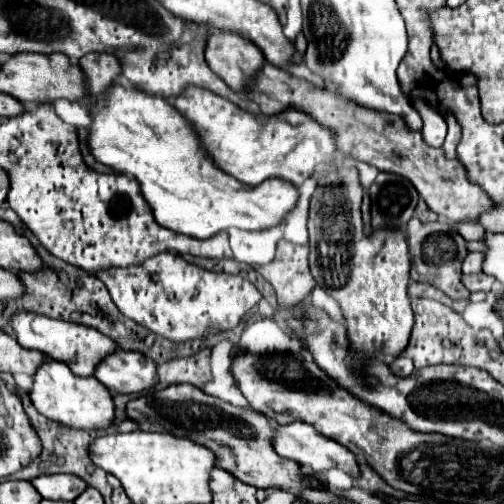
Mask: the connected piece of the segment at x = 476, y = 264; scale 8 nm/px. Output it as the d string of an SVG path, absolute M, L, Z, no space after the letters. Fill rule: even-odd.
M472 252L464 258L462 262L462 272L464 274L472 274L472 272L480 272L482 270L482 252Z

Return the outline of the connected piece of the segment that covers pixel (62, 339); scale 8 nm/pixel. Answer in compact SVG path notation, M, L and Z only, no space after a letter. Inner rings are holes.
M16 312L10 318L10 326L16 334L16 340L22 348L32 348L48 354L52 360L68 364L68 368L78 376L92 376L96 364L112 350L116 350L116 342L94 328L84 328L82 324L72 324L66 320L52 320L48 316L40 316L34 312Z

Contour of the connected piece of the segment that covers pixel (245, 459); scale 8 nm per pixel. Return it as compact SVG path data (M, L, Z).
M174 384L158 392L142 394L126 404L126 416L144 432L168 432L172 436L194 440L216 452L216 466L224 468L244 484L256 488L282 488L300 496L304 488L324 490L318 482L300 474L298 464L280 458L272 448L272 426L268 418L252 408L238 408L230 402L204 394L192 384Z

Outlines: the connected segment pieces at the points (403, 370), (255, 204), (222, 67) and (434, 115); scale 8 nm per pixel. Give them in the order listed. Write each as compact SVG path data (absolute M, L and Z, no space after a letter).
M398 356L398 358L390 364L390 368L392 368L392 372L394 372L396 376L406 378L406 376L410 376L410 374L412 374L414 364L412 364L412 360L408 360L406 356Z
M114 82L90 106L88 148L96 162L120 174L132 174L160 226L198 240L228 228L268 230L278 226L298 204L298 188L282 178L248 186L222 172L200 144L194 126L166 98L124 88Z
M232 32L212 34L204 50L208 66L232 88L242 90L244 82L252 78L264 64L264 54L246 38Z
M420 102L420 110L418 112L420 112L422 122L424 122L424 126L422 126L424 142L428 146L432 146L432 148L440 148L444 138L446 138L446 120L444 120L444 116L440 112L428 108L422 102Z

